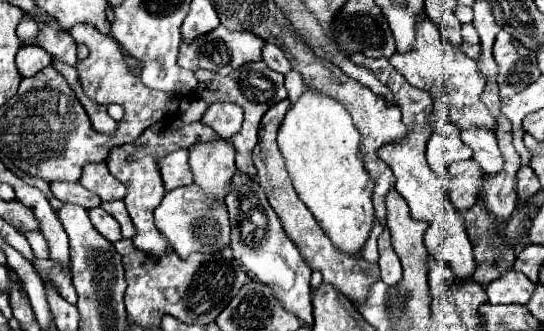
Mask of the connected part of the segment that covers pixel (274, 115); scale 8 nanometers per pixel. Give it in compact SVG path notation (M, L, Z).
M284 99L280 103L276 103L274 107L270 107L266 111L266 115L262 117L260 131L258 131L258 145L254 147L254 167L258 171L256 179L258 179L260 185L264 185L266 195L268 195L268 203L278 213L284 231L298 245L298 249L300 249L304 261L310 265L310 269L312 271L320 271L322 277L324 277L324 283L328 283L336 291L344 293L358 307L358 305L362 305L368 299L368 289L380 279L380 269L378 269L376 263L368 263L368 261L364 261L358 255L350 255L350 253L344 253L344 251L336 249L334 243L330 241L330 237L314 221L312 211L300 201L298 193L294 191L292 179L290 179L290 175L286 171L286 165L284 165L284 157L282 157L282 153L278 149L278 143L276 143L278 123L282 121L288 105L290 105L290 101Z

